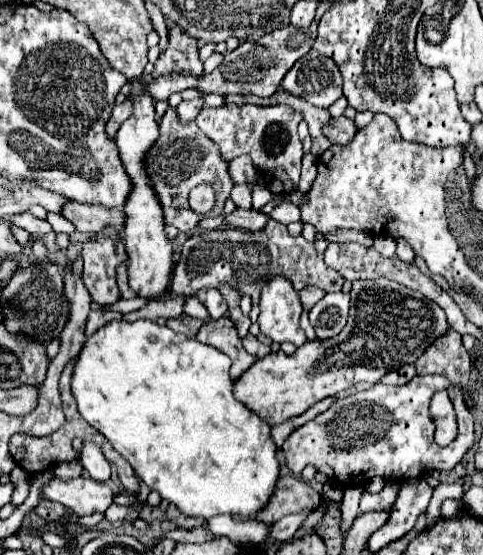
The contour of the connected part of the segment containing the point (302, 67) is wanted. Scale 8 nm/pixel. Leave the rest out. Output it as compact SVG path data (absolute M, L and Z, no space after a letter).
M311 49L305 59L293 65L293 71L285 75L281 87L291 95L305 99L315 107L329 109L343 95L343 81L339 67L327 55Z

